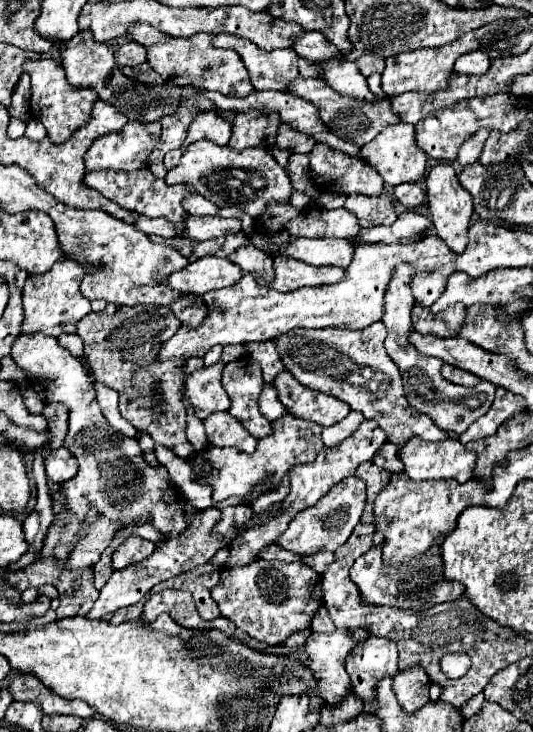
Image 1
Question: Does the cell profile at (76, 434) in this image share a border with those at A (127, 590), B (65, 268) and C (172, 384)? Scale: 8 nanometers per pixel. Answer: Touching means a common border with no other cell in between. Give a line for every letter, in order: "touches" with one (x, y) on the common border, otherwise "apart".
A: touches (185, 526)
B: touches (40, 332)
C: touches (89, 372)

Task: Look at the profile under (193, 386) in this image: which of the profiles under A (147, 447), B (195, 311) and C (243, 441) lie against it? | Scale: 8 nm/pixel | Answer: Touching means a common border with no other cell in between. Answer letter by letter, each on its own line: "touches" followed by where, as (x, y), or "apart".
A: apart
B: apart
C: touches (215, 412)

